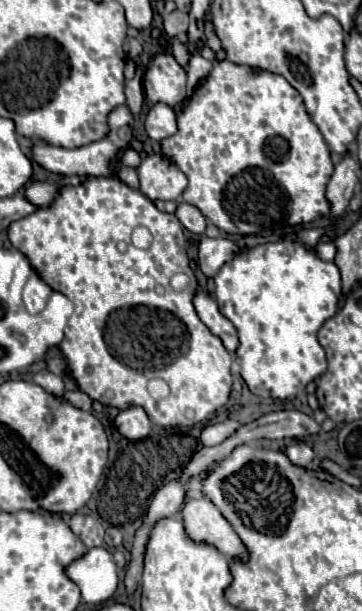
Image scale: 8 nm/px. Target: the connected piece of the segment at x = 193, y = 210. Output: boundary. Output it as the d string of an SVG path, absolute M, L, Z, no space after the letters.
M180 201L178 207L176 207L176 217L180 219L180 223L192 231L192 233L198 233L202 235L204 229L206 229L206 217L200 213L198 207L186 203L186 201Z

